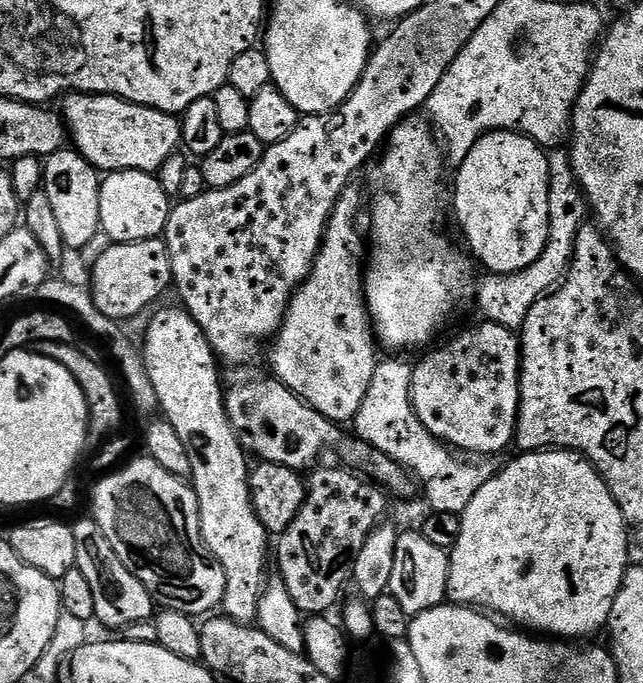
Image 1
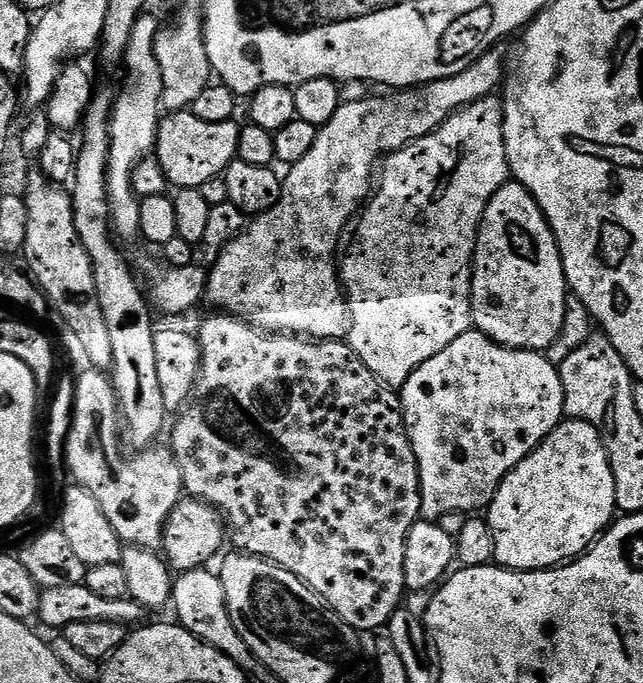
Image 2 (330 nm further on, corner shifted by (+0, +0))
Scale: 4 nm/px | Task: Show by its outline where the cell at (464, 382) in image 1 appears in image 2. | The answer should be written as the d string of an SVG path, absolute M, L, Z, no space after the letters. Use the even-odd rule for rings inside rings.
M470 330L466 334L454 338L454 342L450 342L450 346L446 346L446 350L438 350L438 354L434 354L434 358L422 362L422 366L418 366L418 370L414 370L414 374L410 374L410 378L404 383L403 388L399 389L398 395L404 411L404 425L408 431L414 458L418 462L420 471L420 515L428 522L439 522L444 516L455 512L476 514L487 509L498 486L506 478L506 474L510 470L514 470L514 466L518 466L518 462L525 460L560 425L560 421L565 419L564 387L560 369L549 362L544 352L531 352L525 348L507 348L496 344L486 334L475 330Z

